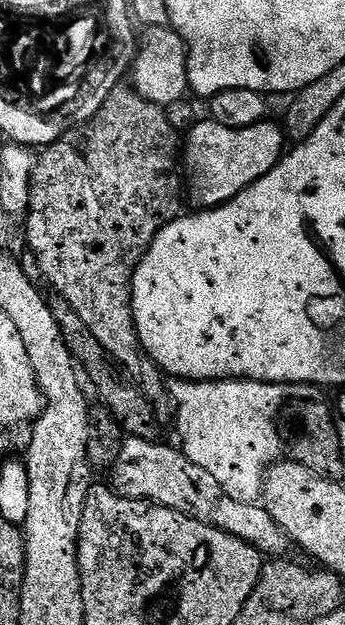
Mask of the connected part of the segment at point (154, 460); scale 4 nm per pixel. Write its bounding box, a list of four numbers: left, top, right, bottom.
[112,438,289,557]

